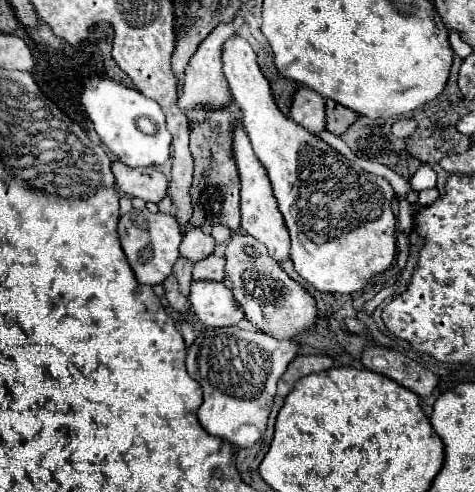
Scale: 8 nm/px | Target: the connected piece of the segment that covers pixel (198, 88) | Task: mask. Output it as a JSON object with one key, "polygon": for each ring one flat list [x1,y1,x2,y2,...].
{"polygon":[[240,21,232,23,222,23,218,25,196,49,196,53,190,57,186,65,186,75,184,75,184,87,180,95,180,107,194,107,194,105,212,105,212,107,230,107,232,105,232,95,226,85,226,77,222,77,222,41,230,37,230,33,236,33,240,27]]}

